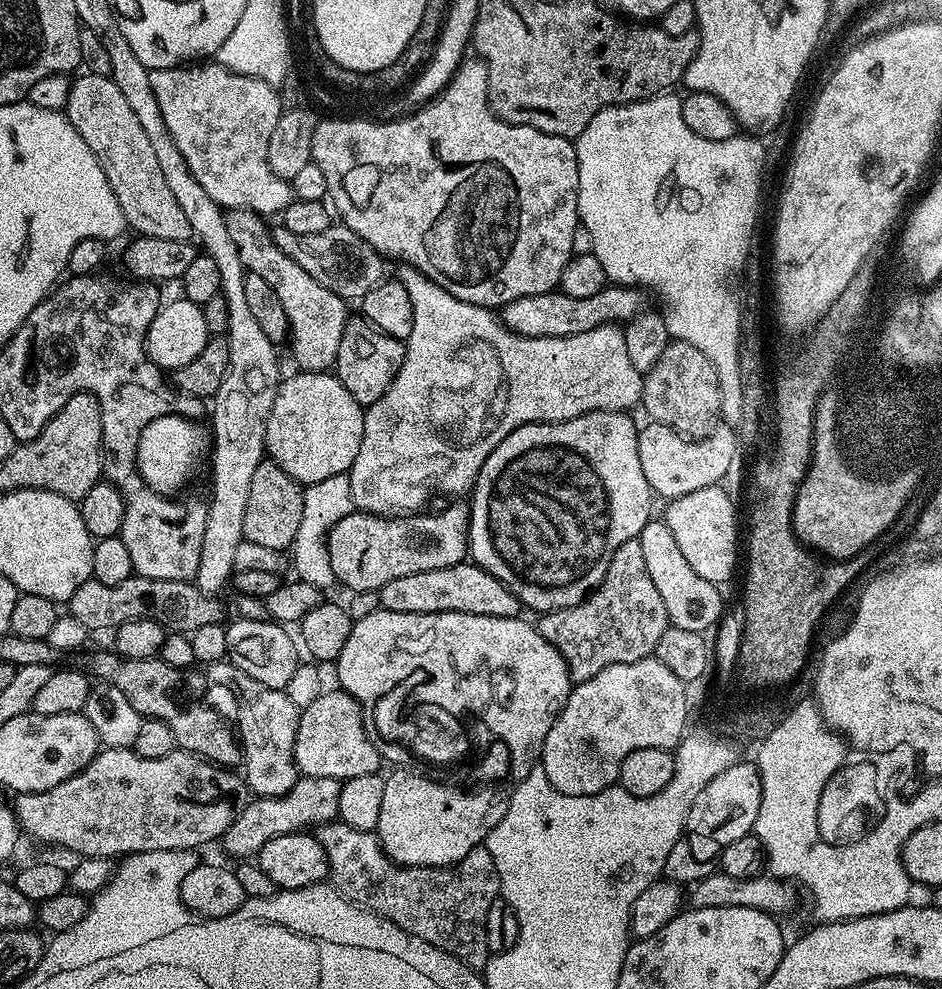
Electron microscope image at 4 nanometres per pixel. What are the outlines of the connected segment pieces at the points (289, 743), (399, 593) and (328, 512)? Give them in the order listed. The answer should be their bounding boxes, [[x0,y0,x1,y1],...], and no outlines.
[[206,662,301,798],[379,562,522,618],[290,474,354,590]]

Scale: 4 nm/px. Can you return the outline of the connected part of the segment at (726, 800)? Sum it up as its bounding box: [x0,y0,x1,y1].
[687,762,762,846]

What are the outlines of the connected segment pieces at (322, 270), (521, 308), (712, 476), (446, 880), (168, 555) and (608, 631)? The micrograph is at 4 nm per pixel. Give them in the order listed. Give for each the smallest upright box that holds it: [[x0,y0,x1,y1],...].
[[272,222,385,302],[498,286,645,338],[638,422,738,501],[314,822,500,970],[119,486,207,581],[535,539,668,682]]

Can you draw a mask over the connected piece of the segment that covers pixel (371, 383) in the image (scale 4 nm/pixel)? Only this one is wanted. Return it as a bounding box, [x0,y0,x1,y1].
[334,315,404,406]

